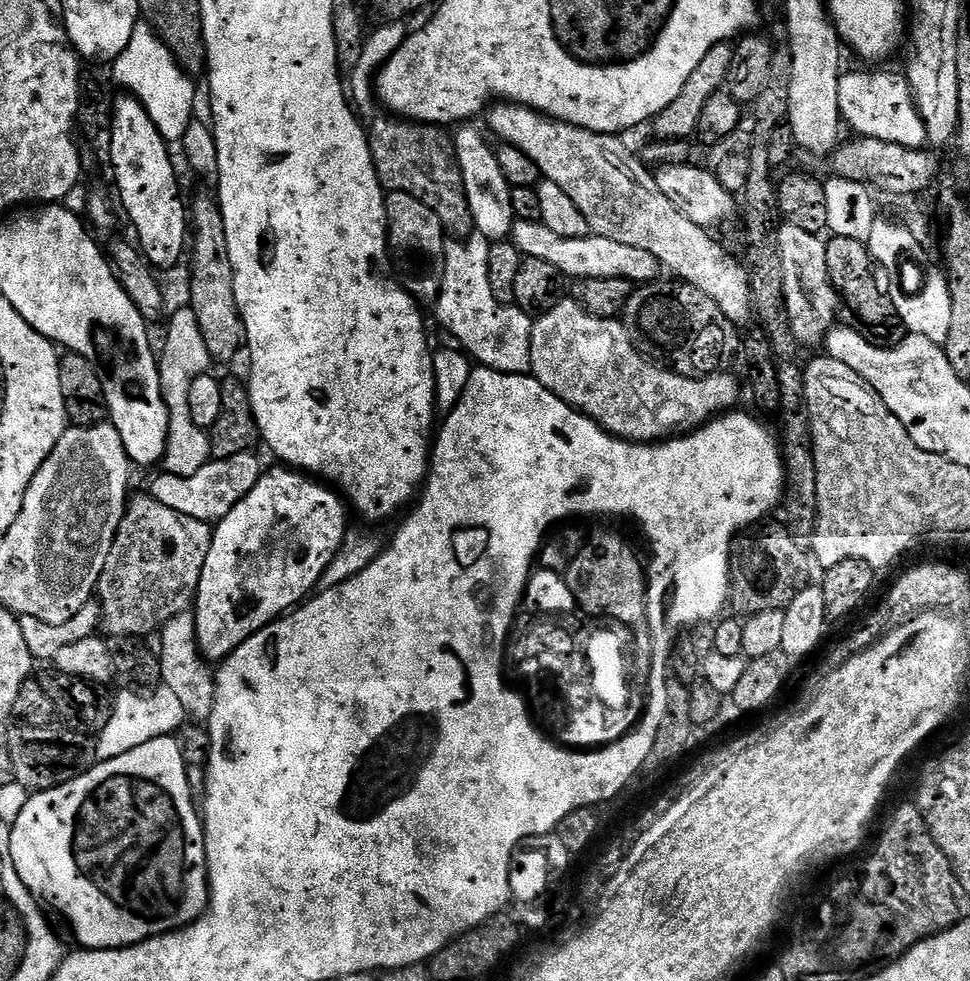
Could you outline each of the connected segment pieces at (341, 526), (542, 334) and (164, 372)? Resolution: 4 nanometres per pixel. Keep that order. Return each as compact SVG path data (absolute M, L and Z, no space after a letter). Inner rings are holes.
M275 466L265 471L258 478L258 482L254 486L254 490L250 490L250 494L246 494L239 500L230 510L230 514L218 521L212 533L212 541L210 542L210 554L206 554L206 566L202 566L202 578L198 582L198 590L196 591L196 599L194 601L194 615L196 618L196 647L199 655L205 661L223 662L227 660L242 642L246 642L258 630L262 630L267 624L274 620L280 619L281 616L293 611L319 585L322 574L330 566L330 562L336 557L336 552L342 546L344 537L349 531L348 516L344 513L346 509L345 501L342 499L339 491L333 490L327 483L321 482L319 479L313 478L311 475L305 474L299 470L293 470L287 466Z
M571 298L557 299L556 305L553 308L539 313L533 319L532 333L530 334L530 366L532 367L531 375L535 376L538 382L542 382L542 386L546 386L546 390L550 390L555 396L562 398L562 402L566 402L571 408L576 409L577 412L582 412L585 416L590 417L595 424L599 424L600 427L606 429L610 435L633 442L659 442L665 438L671 438L677 434L684 434L689 430L695 430L701 424L707 424L709 420L735 409L737 407L736 399L740 396L740 384L731 376L731 371L725 370L716 372L712 376L697 376L695 378L678 374L672 371L671 368L661 366L657 361L643 356L634 346L630 334L619 319L603 320L597 316L590 316L582 305L576 303Z
M190 306L180 308L169 315L166 320L168 329L164 332L164 349L159 349L158 363L160 366L160 385L162 398L168 411L168 437L162 468L175 476L198 474L202 466L213 459L212 442L209 433L199 428L190 415L190 385L194 378L205 375L214 361L210 350L206 350L206 341L202 339L202 326L198 326L198 318Z

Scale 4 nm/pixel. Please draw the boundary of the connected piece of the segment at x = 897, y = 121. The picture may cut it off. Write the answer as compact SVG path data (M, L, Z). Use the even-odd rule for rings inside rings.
M848 72L840 77L838 86L838 106L845 125L853 128L856 136L878 138L882 142L894 142L907 148L924 148L928 135L922 122L916 101L912 99L912 88L908 85L907 75L896 72Z

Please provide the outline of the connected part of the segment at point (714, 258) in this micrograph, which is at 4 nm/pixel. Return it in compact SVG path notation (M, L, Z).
M496 102L487 109L486 117L488 116L488 124L492 127L492 132L496 136L501 136L501 141L513 144L518 150L522 150L522 154L530 157L534 163L540 168L540 175L543 179L550 182L558 182L558 186L562 186L562 190L566 190L566 194L570 194L570 199L574 201L574 206L578 206L578 210L582 210L583 216L586 218L589 229L595 235L602 238L614 238L614 242L623 242L626 246L638 246L638 250L646 250L646 254L654 254L654 258L658 258L661 265L665 269L668 268L673 277L679 278L685 284L692 284L698 290L702 290L702 294L706 294L710 298L714 298L714 302L718 302L718 310L722 310L722 314L726 314L726 318L730 318L733 324L743 326L748 319L753 319L754 309L752 303L751 282L749 280L749 270L741 261L736 261L718 241L711 235L709 229L700 227L699 224L690 222L690 218L686 218L686 214L682 214L682 210L678 210L678 206L674 206L674 202L670 202L670 198L666 198L666 194L662 194L662 190L658 186L655 175L650 171L649 165L642 163L639 158L631 152L626 145L623 144L623 139L617 138L612 134L603 132L591 132L585 128L579 128L573 124L568 124L564 120L554 120L550 116L544 115L542 112L535 112L533 108L527 108L524 104L514 104L511 102Z

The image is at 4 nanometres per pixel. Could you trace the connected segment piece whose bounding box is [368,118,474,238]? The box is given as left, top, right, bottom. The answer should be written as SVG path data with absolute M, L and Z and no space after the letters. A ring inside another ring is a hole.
M403 118L376 120L370 124L368 144L372 148L372 161L380 184L388 192L405 192L418 202L430 206L438 214L445 233L452 238L472 235L472 215L466 202L466 190L460 167L456 161L456 149L451 135L443 127L422 124Z

